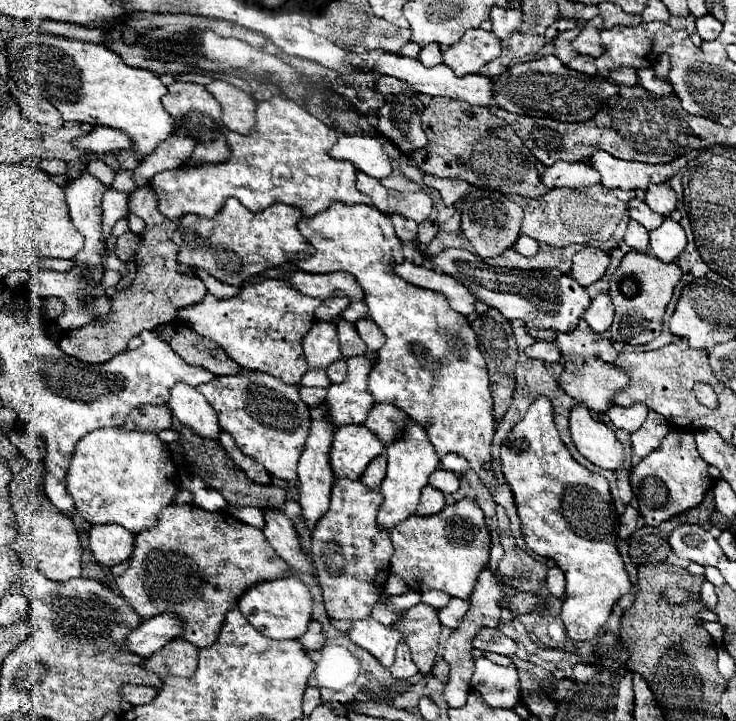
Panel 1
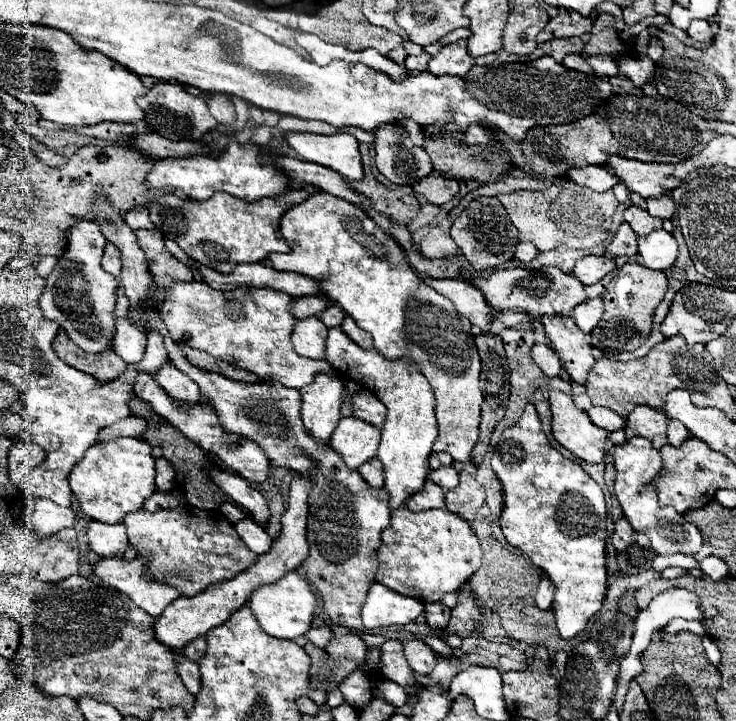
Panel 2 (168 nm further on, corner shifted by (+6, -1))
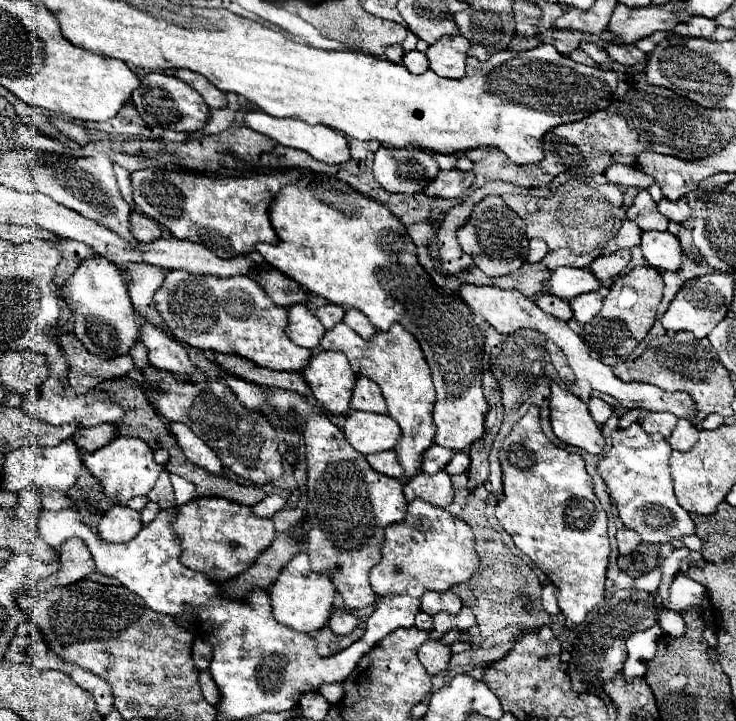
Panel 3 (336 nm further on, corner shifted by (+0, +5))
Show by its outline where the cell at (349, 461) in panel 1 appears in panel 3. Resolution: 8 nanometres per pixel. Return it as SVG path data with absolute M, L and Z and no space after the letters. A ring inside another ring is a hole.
M351 410L347 414L343 432L351 446L365 456L393 450L401 440L401 428L391 416L359 410Z

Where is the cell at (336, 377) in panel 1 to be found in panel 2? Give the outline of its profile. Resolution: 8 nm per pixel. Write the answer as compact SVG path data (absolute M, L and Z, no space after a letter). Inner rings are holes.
M205 282L175 284L159 308L169 336L183 340L191 348L203 350L223 362L257 374L263 380L277 380L287 388L303 388L315 380L315 374L341 378L325 360L303 358L293 350L291 332L297 318L291 312L293 298L271 288L235 288L229 292L215 290Z

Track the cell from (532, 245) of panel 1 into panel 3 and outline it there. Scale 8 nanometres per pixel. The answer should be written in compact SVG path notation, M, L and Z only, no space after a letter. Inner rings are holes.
M533 238L533 240L529 242L529 256L527 256L527 262L531 262L531 264L539 262L541 258L545 258L547 252L549 252L547 244L545 244L543 240L539 240L539 238Z

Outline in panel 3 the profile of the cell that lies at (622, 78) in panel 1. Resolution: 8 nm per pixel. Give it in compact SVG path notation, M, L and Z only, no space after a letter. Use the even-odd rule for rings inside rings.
M581 42L581 46L579 46L583 52L587 52L597 64L601 64L601 62L605 62L609 56L605 56L605 52L603 52L603 48L601 46L597 46L597 44L593 44L593 42Z

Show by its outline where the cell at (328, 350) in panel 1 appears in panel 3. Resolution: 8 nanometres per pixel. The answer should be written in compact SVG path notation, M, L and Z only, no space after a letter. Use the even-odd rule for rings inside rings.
M293 304L287 306L287 314L289 314L289 322L285 334L289 336L289 340L309 350L317 348L325 330L321 328L321 322L311 314L311 310L303 304Z

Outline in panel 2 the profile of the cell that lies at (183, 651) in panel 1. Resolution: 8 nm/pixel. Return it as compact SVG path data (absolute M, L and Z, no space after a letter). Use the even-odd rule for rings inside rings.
M177 650L175 654L177 654L177 656L175 656L177 674L181 676L183 684L187 684L189 692L191 692L191 694L197 694L197 692L199 692L199 690L197 690L197 688L199 688L199 666L197 666L197 662L189 660L181 650Z

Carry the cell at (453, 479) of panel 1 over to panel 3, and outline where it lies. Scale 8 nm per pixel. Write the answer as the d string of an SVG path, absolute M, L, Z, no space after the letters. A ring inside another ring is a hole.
M455 452L455 456L451 458L451 462L447 464L445 472L451 474L451 476L453 474L463 474L463 472L469 470L469 464L471 464L471 460L469 460L467 452Z

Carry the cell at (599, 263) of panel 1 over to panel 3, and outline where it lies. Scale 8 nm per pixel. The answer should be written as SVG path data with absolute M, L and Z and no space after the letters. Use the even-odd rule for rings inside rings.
M621 250L621 252L609 254L609 256L599 256L591 264L591 272L599 280L609 280L609 278L619 276L625 270L625 266L629 264L629 260L631 260L631 250Z

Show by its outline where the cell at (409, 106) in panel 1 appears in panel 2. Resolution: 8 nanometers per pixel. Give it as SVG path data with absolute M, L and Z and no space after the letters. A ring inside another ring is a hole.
M405 122L381 124L375 130L375 162L383 176L395 184L413 186L433 172L427 152L413 144Z

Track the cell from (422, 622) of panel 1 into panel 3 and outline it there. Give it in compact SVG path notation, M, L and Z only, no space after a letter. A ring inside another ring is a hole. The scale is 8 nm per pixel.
M425 640L419 648L419 660L425 666L427 674L435 676L437 672L445 670L451 658L451 646L437 642L437 640Z

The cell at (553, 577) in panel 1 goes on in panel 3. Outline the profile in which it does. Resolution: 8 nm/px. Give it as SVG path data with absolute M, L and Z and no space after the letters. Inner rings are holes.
M553 584L543 586L543 594L541 594L541 604L549 614L559 614L559 606L557 606L557 588Z

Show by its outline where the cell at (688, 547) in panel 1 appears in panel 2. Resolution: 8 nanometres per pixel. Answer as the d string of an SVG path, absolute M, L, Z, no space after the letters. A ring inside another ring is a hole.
M631 438L623 446L615 446L615 496L621 502L621 508L625 512L625 518L633 526L633 530L647 530L651 548L657 554L687 554L693 556L703 546L703 536L695 526L691 526L679 512L673 508L659 508L657 504L657 492L653 488L647 488L653 476L661 470L661 456L659 450L651 446L647 438Z

